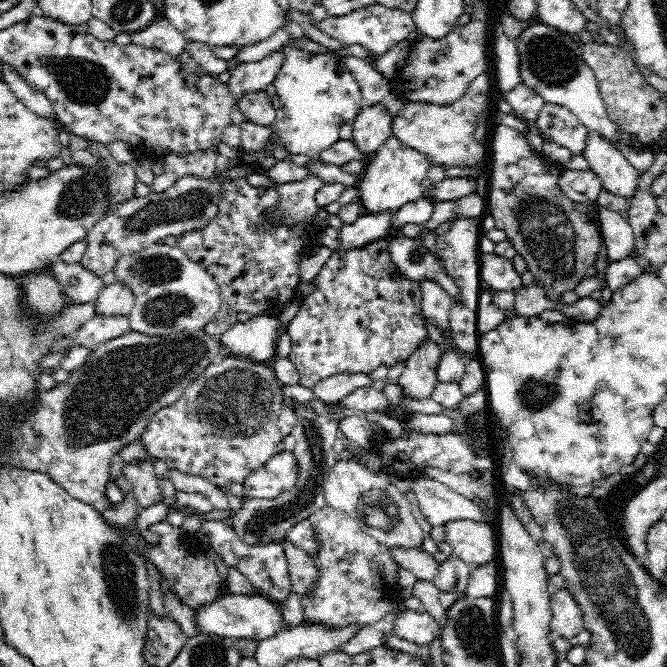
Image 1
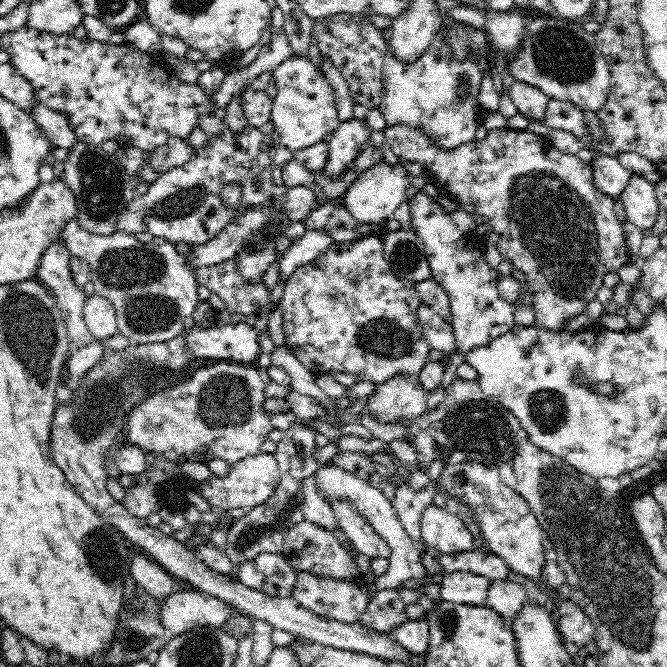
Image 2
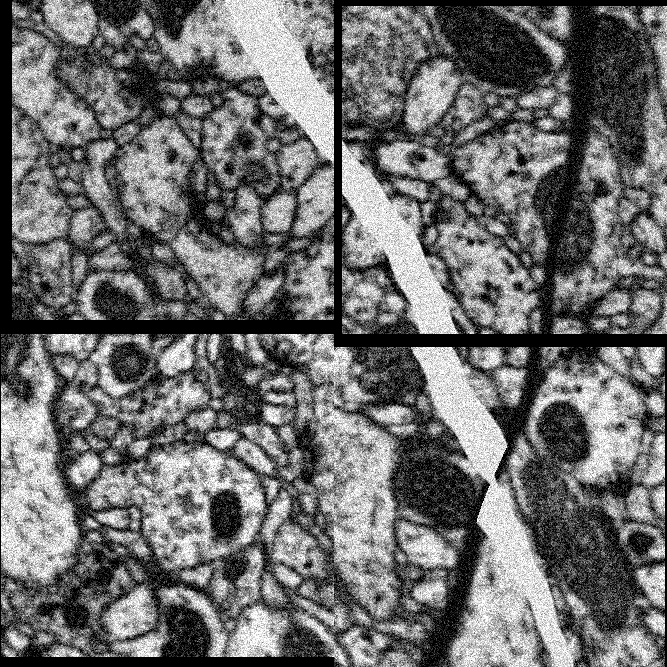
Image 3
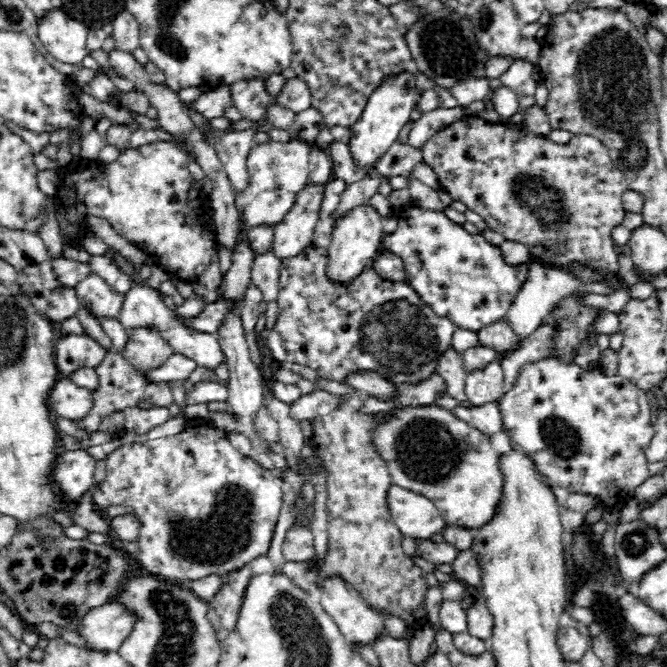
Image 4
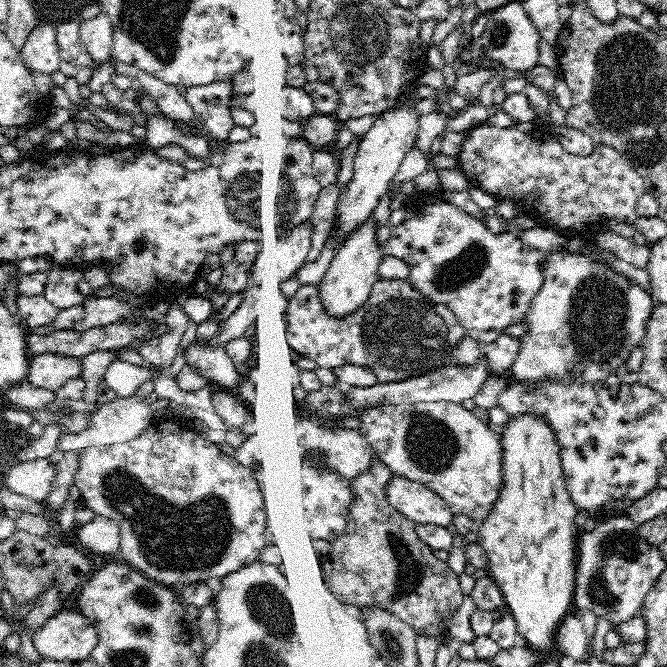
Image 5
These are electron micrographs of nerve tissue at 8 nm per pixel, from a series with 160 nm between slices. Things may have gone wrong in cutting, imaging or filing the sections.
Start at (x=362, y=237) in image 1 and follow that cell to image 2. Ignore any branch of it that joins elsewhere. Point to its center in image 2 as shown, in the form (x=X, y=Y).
(x=311, y=246)

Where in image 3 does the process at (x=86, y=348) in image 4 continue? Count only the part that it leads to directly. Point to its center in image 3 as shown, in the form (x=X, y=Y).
(x=63, y=339)

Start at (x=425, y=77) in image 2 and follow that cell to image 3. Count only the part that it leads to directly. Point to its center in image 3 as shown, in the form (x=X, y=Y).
(x=468, y=109)

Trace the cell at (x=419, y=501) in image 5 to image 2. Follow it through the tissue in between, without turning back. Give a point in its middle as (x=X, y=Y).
(x=442, y=531)

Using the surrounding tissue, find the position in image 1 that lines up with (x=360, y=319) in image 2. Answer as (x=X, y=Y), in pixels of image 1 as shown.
(x=369, y=319)

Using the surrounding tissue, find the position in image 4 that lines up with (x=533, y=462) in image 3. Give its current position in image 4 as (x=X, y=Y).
(x=541, y=462)

